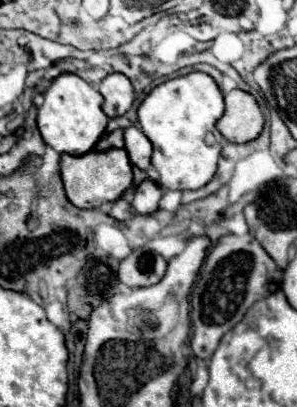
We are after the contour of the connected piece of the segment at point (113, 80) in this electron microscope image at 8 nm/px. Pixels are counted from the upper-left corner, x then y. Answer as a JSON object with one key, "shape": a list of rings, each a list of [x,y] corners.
{"shape":[[[112,73],[100,81],[100,93],[104,97],[102,111],[112,119],[124,115],[134,103],[134,89],[126,75]]]}

